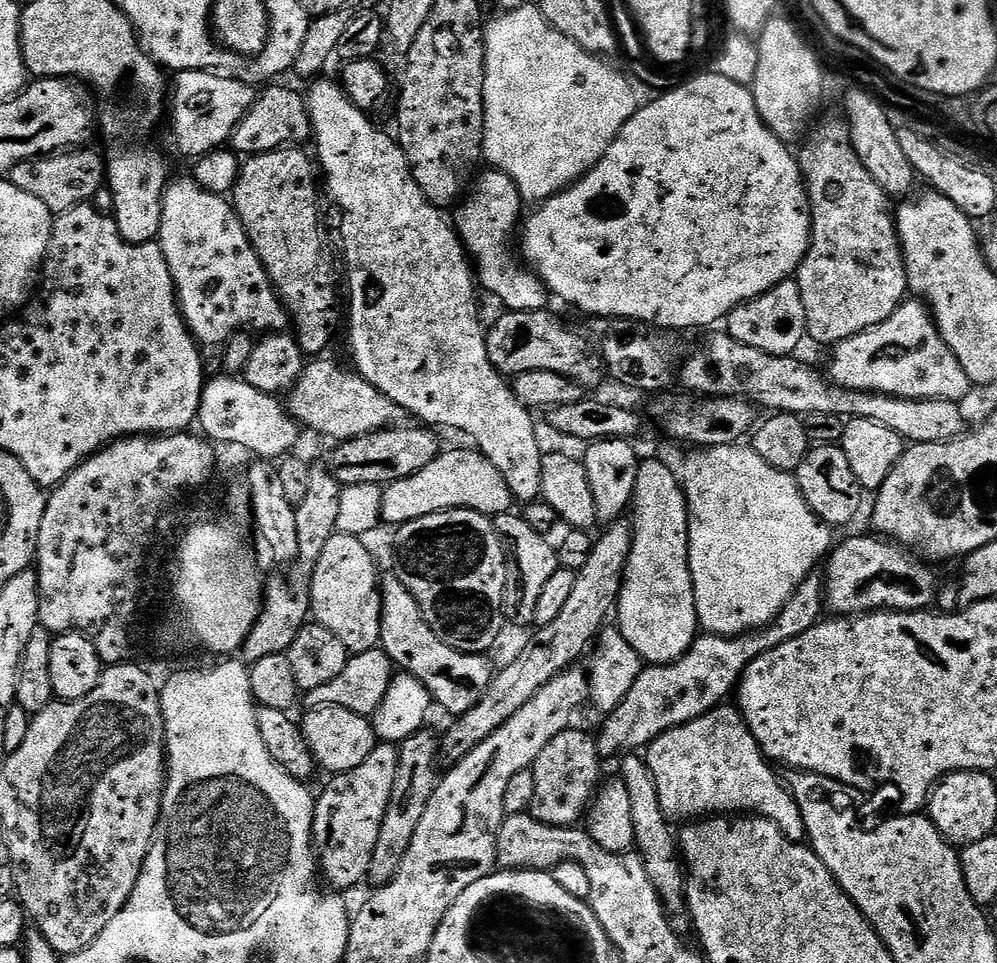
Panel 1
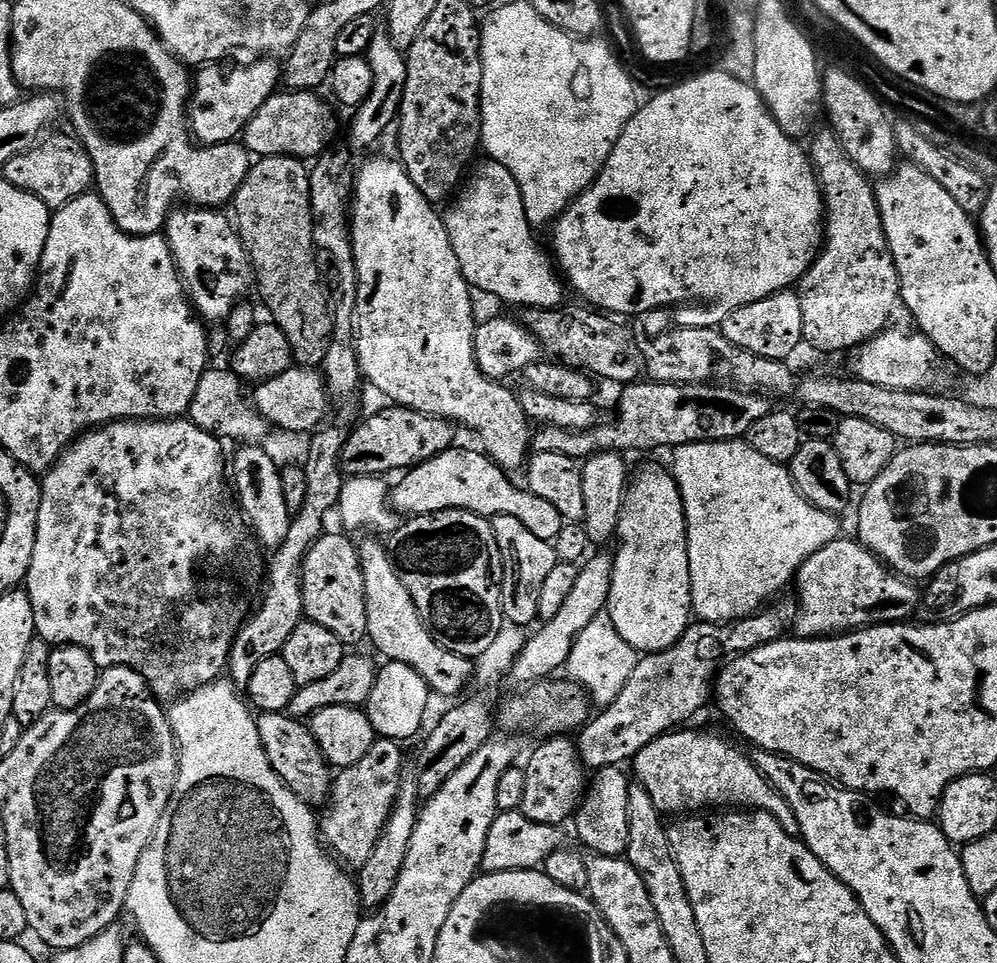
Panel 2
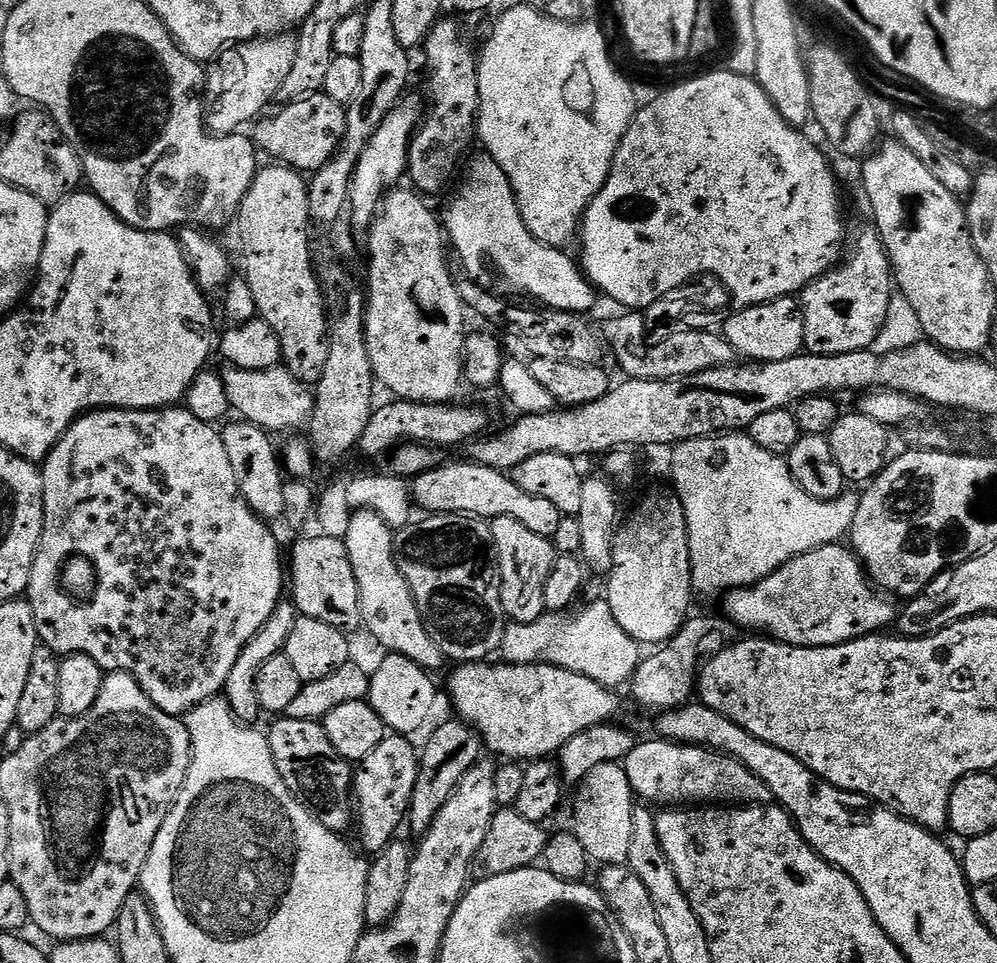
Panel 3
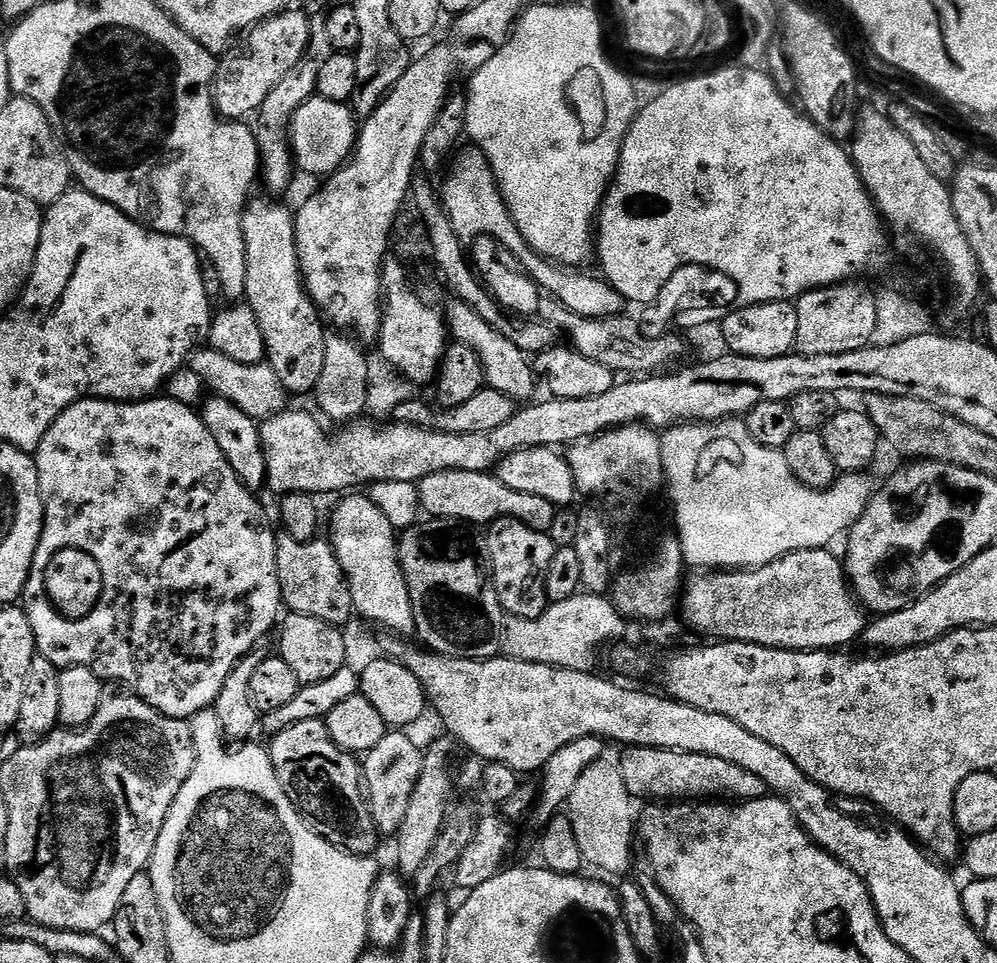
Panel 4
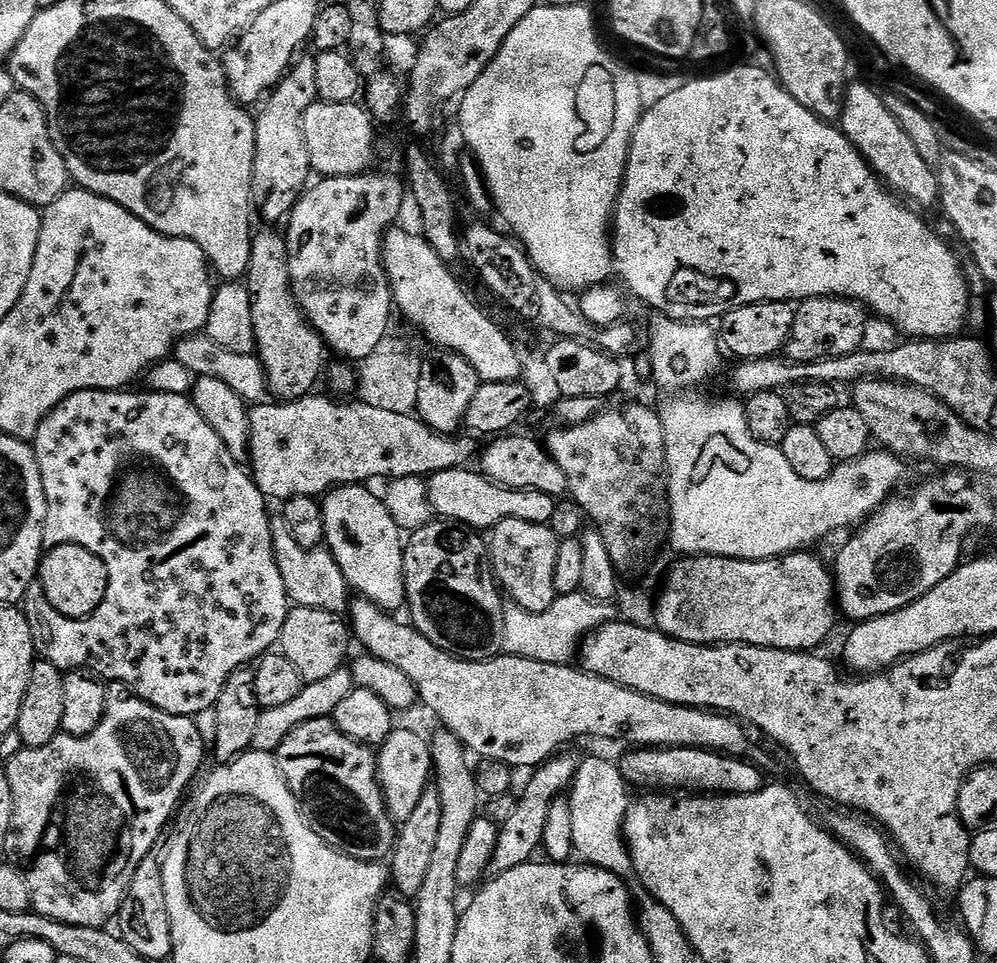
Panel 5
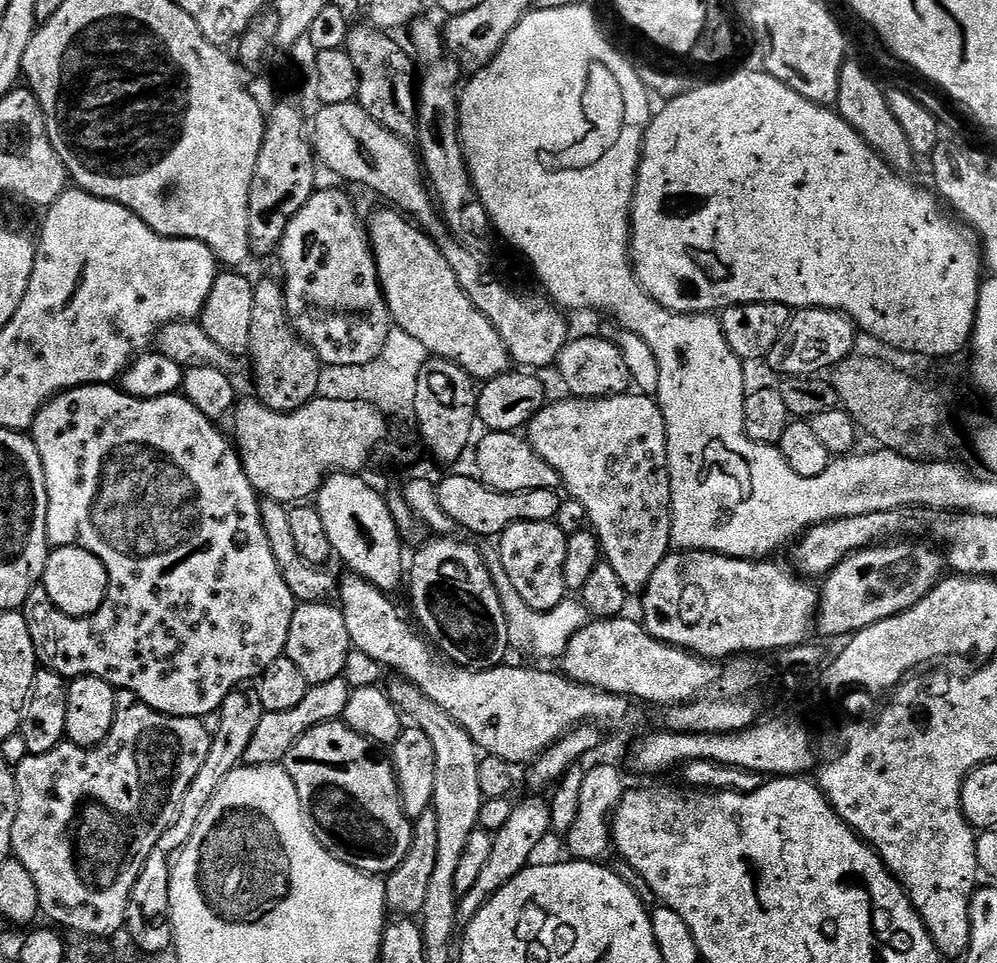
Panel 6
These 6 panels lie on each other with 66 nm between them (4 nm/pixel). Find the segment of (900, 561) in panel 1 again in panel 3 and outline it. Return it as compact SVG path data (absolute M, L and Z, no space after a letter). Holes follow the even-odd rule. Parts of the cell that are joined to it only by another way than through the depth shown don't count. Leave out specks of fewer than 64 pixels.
M840 542L827 544L796 556L757 584L751 584L748 588L733 588L723 600L723 615L731 620L737 629L749 628L752 631L749 633L763 634L765 637L795 648L838 646L863 636L875 636L891 629L888 627L891 624L893 627L898 620L897 605L892 605L893 601L869 580L864 565L851 547Z

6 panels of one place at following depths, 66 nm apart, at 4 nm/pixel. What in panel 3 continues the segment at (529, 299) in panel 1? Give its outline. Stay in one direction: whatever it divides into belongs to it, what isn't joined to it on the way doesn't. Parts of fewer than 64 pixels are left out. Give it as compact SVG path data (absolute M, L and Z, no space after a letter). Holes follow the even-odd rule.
M473 151L465 159L455 185L457 188L448 204L448 212L443 213L442 216L447 241L453 248L455 255L457 252L463 268L467 271L465 273L478 282L485 281L489 260L514 289L530 294L543 307L580 315L591 313L590 310L598 299L598 293L579 263L577 261L575 263L566 254L567 251L552 248L530 234L529 228L522 222L521 211L518 210L514 190L510 180L506 177L506 172L488 152L476 151Z

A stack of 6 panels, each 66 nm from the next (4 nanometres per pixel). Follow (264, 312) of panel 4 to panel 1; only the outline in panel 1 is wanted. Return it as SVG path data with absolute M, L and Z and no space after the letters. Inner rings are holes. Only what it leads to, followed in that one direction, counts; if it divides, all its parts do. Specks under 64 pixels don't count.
M296 146L279 148L273 152L262 152L258 156L249 156L240 165L240 172L236 176L236 184L232 187L230 193L230 203L236 209L236 216L242 222L242 226L246 230L246 234L250 238L250 242L254 246L254 250L258 254L258 258L262 262L262 266L266 270L266 274L270 278L272 288L276 292L276 297L284 306L284 311L288 313L291 331L296 337L298 346L303 350L305 357L316 358L328 348L328 343L332 340L332 335L336 332L336 292L330 285L324 281L324 272L320 269L320 216L316 213L316 184L318 188L318 172L314 167L314 160L311 155L308 156Z

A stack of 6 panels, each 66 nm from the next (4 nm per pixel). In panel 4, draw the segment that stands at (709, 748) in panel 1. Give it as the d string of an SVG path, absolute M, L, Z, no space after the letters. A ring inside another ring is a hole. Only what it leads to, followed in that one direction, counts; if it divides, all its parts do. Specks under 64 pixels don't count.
M629 748L618 757L626 790L634 798L649 796L652 802L684 802L689 798L727 798L732 802L760 800L766 794L764 783L742 766L710 758L706 754L671 752L661 748Z

